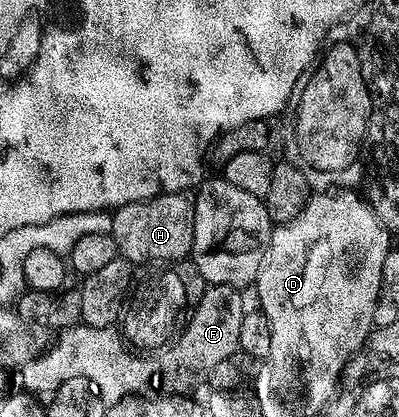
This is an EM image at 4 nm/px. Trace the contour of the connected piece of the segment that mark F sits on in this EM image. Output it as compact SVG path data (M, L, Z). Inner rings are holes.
M211 284L207 287L188 326L177 340L161 353L160 384L167 388L167 393L175 396L193 393L197 384L205 385L209 381L212 370L216 370L216 366L224 362L228 354L239 351L240 318L244 311L242 295L239 289L232 286Z

